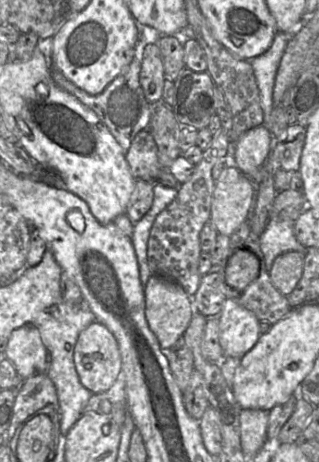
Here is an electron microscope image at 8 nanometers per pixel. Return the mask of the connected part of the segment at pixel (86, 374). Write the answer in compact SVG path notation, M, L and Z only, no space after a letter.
M99 321L92 322L79 334L74 348L74 363L80 382L92 394L105 393L121 382L122 362L117 340Z

